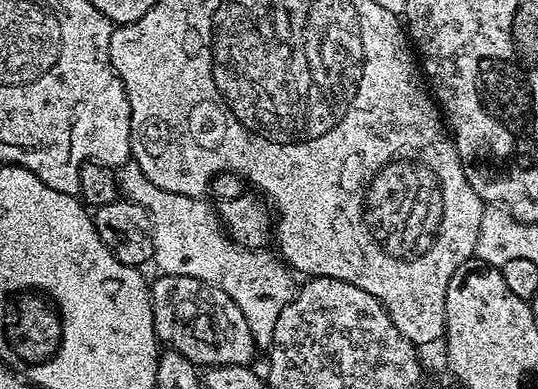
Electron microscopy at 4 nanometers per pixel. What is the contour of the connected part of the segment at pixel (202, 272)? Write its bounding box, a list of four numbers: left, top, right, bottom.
[117,160,297,348]

